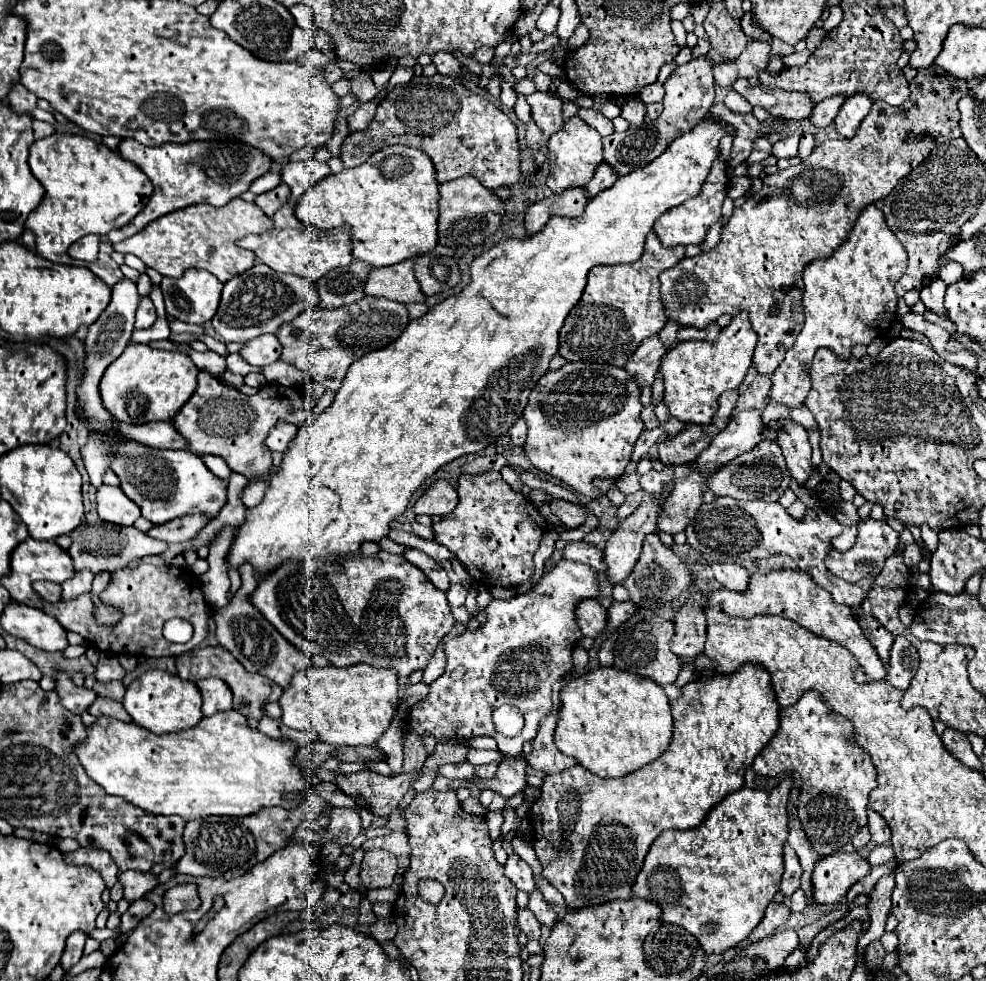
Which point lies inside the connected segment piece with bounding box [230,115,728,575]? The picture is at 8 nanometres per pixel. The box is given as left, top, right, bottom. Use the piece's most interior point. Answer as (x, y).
(457, 379)

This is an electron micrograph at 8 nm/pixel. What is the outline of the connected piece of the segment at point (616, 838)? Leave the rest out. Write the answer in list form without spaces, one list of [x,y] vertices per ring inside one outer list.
[[[744,663],[740,669],[736,669],[734,673],[728,675],[712,675],[712,677],[700,677],[696,681],[686,683],[684,687],[680,687],[680,697],[670,701],[670,709],[672,709],[672,717],[674,717],[674,735],[672,735],[672,743],[670,747],[664,751],[662,757],[658,757],[656,761],[652,761],[646,767],[636,769],[634,773],[628,773],[620,779],[602,779],[598,775],[592,775],[586,767],[582,765],[574,765],[570,767],[570,771],[562,771],[562,775],[548,775],[540,787],[540,799],[534,801],[532,805],[532,827],[534,827],[534,849],[536,855],[544,867],[544,877],[550,885],[554,885],[566,899],[566,903],[570,905],[570,909],[576,907],[586,907],[586,905],[600,905],[612,899],[628,899],[632,885],[636,881],[636,875],[642,869],[644,857],[652,845],[652,841],[666,829],[692,829],[696,825],[702,823],[702,819],[706,817],[706,813],[718,803],[722,801],[728,793],[738,791],[744,785],[744,771],[746,767],[752,765],[754,757],[762,751],[762,747],[774,737],[774,731],[778,729],[780,723],[780,707],[776,703],[776,695],[772,689],[772,681],[770,681],[770,673],[756,665],[756,663]]]

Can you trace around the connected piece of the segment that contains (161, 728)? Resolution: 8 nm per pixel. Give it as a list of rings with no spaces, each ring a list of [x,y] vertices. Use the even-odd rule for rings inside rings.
[[[160,669],[146,671],[138,679],[134,679],[126,687],[126,695],[124,695],[122,703],[136,725],[146,727],[148,731],[158,733],[158,735],[194,727],[204,717],[200,711],[202,695],[200,695],[196,683],[184,681],[178,675],[172,675],[172,673],[160,671]]]

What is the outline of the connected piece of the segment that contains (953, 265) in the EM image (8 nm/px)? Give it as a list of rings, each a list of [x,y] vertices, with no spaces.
[[[948,261],[942,269],[940,269],[940,273],[938,273],[938,277],[944,281],[944,283],[954,283],[954,281],[960,281],[963,278],[964,269],[963,267],[956,262]]]

